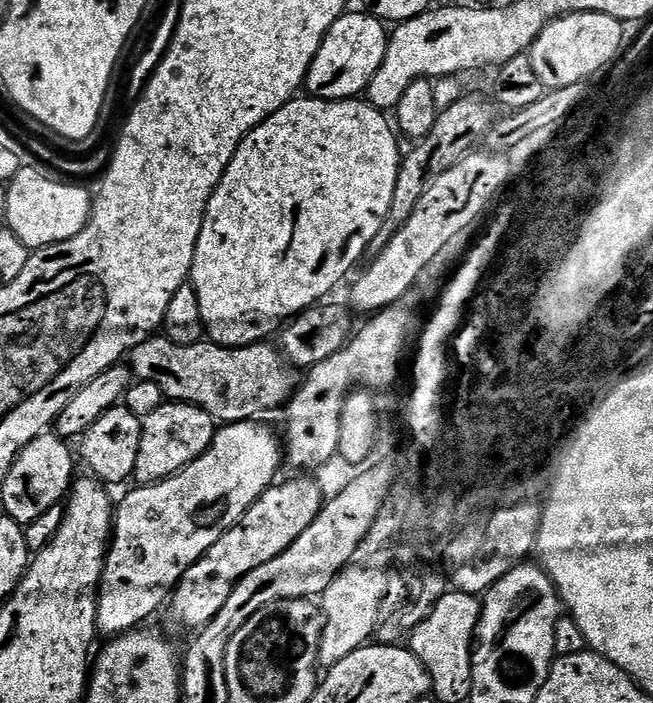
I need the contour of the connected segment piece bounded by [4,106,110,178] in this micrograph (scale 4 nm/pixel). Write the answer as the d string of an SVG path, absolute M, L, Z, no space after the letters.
M12 106L9 107L9 109L9 112L4 116L4 124L10 131L12 131L13 138L11 137L11 139L15 141L25 153L28 151L34 159L41 160L41 162L36 162L43 165L45 169L53 168L53 170L48 170L51 170L53 173L59 174L64 178L92 176L95 172L100 174L107 169L108 161L110 159L109 145L108 148L104 145L108 140L107 123L101 122L96 124L94 130L90 130L90 134L86 134L86 138L82 138L81 140L71 140L65 136L58 135L54 130L50 130L50 126L38 122L38 118L34 118L30 114L20 111L19 108Z

